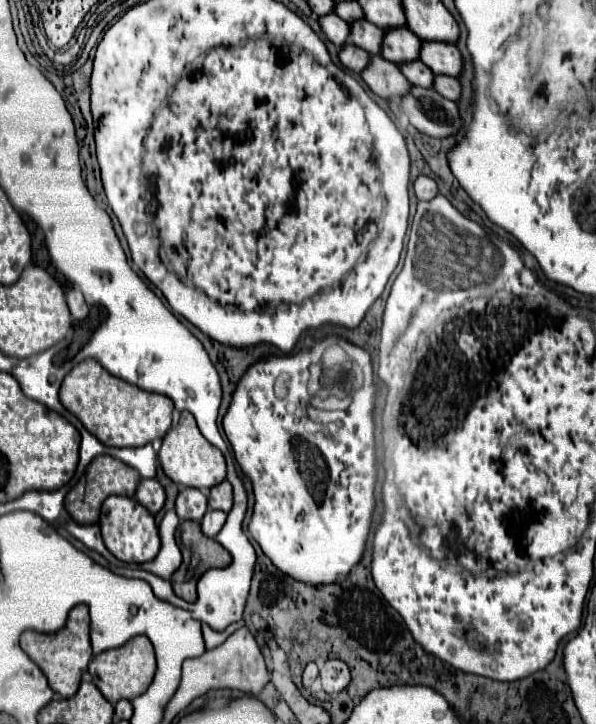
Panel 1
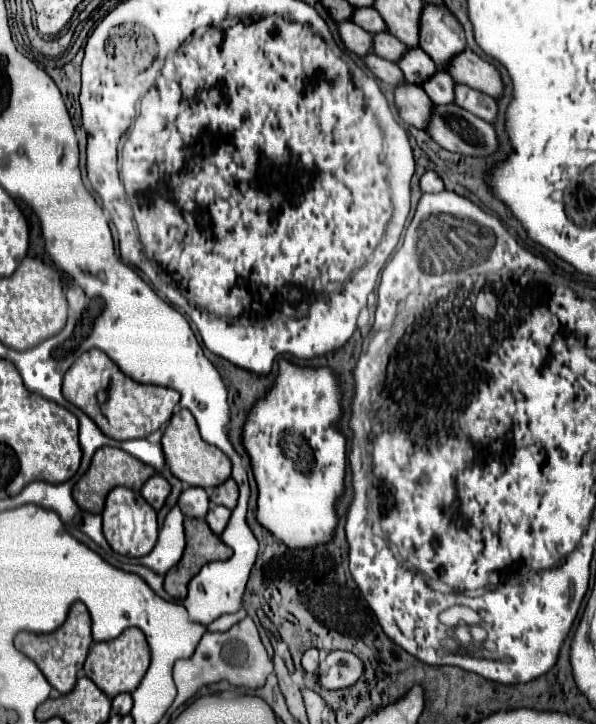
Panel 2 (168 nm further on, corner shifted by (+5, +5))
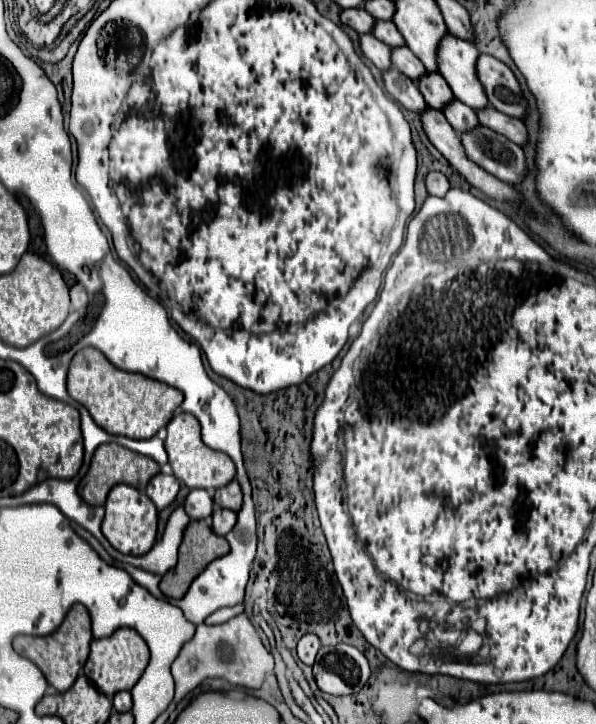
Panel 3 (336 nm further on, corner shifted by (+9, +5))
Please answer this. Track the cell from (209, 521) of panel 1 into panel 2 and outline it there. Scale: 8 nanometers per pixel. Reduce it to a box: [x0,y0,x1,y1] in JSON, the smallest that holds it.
[206,506,232,534]

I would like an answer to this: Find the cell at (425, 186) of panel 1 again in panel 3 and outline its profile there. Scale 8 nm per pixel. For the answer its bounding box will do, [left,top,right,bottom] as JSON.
[426,172,450,196]

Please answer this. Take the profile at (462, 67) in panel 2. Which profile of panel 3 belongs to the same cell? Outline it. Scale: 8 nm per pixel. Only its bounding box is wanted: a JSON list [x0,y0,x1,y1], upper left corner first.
[476,54,526,118]

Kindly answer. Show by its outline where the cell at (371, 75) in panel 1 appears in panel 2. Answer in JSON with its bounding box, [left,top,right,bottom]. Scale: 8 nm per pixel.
[394,84,434,130]

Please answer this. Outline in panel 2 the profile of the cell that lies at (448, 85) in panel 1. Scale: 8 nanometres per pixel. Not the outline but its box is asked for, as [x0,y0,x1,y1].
[456,84,498,124]

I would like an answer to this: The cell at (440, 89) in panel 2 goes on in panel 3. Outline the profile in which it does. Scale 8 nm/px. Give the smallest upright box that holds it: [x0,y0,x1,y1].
[442,98,478,132]

